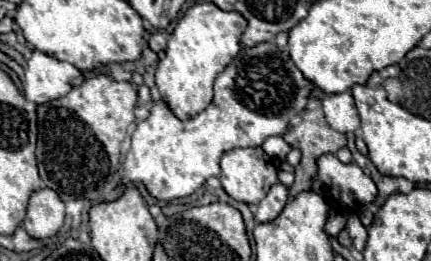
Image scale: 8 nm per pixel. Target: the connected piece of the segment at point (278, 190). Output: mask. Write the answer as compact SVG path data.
M275 183L269 189L267 197L259 203L259 209L255 213L255 221L259 221L259 223L273 221L283 211L287 199L289 199L289 189L283 183Z

